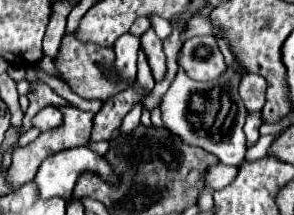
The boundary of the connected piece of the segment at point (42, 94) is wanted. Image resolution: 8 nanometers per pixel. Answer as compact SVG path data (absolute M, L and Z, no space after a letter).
M29 67L26 71L25 80L31 84L32 90L27 94L29 107L24 114L20 131L20 136L32 127L32 118L38 111L46 106L66 106L71 105L64 98L57 95L48 85L41 82L33 68Z

